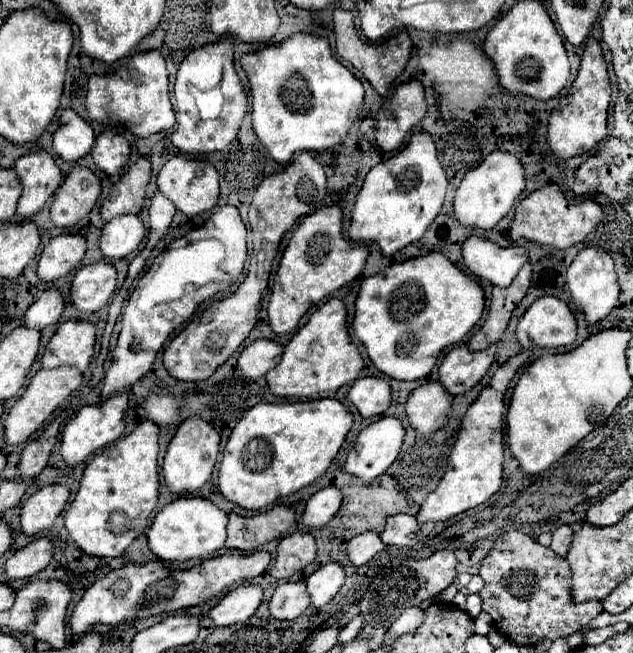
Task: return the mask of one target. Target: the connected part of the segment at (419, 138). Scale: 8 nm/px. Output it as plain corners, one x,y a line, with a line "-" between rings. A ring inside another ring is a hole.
415,131
399,153
387,161
381,161
367,173
351,215
349,237
357,243
377,241
383,255
389,257
423,237
439,215
445,193
447,177
437,159
433,137
425,131

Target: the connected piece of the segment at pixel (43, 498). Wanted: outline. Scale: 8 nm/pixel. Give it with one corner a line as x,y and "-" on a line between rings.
47,485
35,491
21,509
21,529
35,537
37,533
49,529
57,515
63,511
69,499
69,489
65,485

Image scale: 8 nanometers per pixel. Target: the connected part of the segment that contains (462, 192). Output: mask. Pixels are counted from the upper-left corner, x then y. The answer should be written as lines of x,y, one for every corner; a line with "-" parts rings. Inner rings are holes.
493,151
485,157
485,161
469,171
457,193
455,193
455,215
463,225
477,227
481,231
493,229
513,207
519,193
525,189
525,169
517,155
507,151

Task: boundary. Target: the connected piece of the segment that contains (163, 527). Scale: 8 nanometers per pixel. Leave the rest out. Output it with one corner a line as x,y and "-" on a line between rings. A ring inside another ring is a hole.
179,497
165,505
153,519
153,525
147,531
149,549
163,561
187,561
187,559
207,559
219,551
225,543
227,513
215,507
203,497

